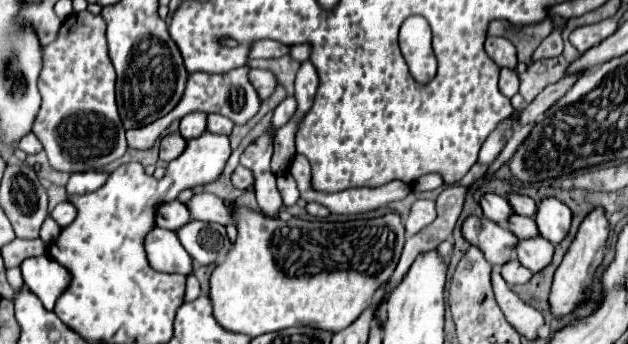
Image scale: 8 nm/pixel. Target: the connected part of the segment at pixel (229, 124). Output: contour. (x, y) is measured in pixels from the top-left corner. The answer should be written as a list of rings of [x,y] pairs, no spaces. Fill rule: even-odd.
[[[210,114],[208,116],[208,130],[212,134],[224,134],[224,136],[230,136],[232,134],[232,128],[234,128],[234,122],[220,116],[220,114]]]

